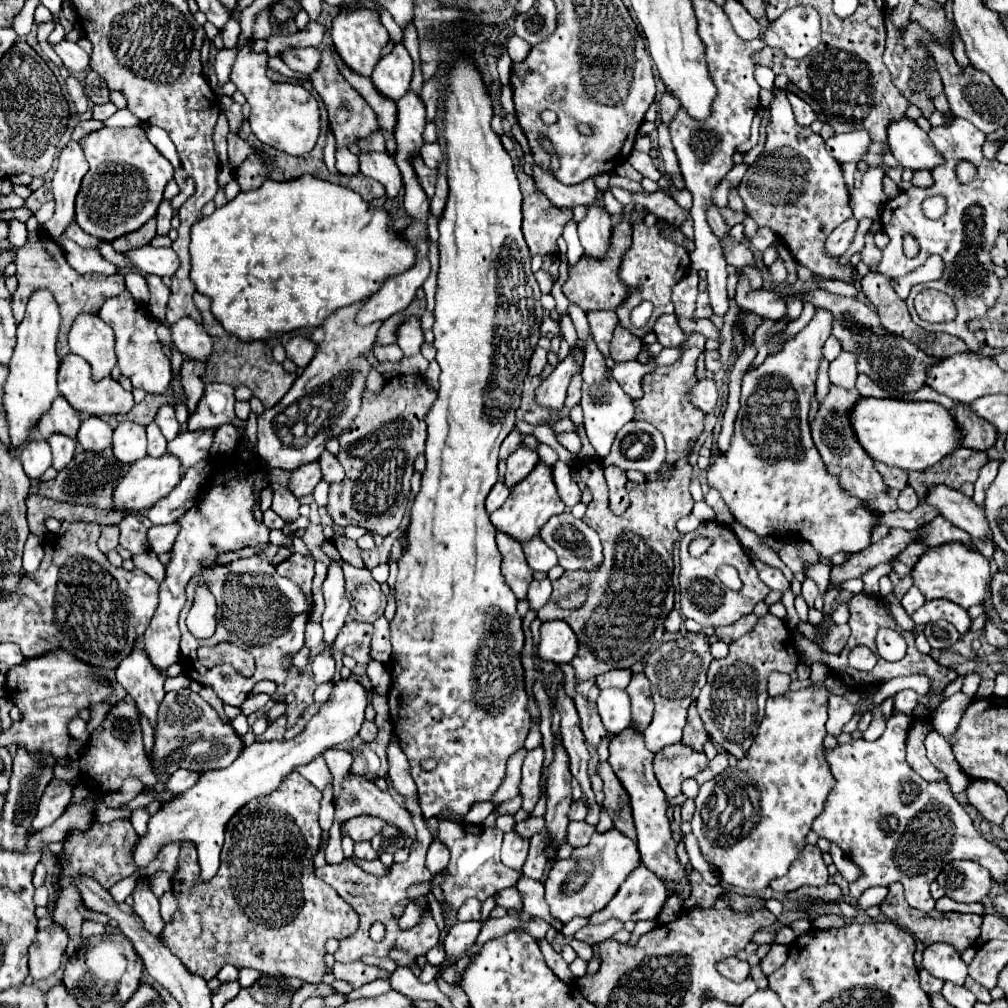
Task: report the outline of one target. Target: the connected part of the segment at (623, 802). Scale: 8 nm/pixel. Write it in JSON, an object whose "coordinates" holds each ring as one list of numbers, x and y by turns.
{"coordinates":[[608,763,598,765,598,775,604,779,604,793,606,793,606,797,602,801,602,807,612,817,614,827,620,833,624,833,626,837,632,837,632,841,636,841,636,827,634,827,634,819,632,819,628,793,620,785,618,777,614,775,614,771]]}

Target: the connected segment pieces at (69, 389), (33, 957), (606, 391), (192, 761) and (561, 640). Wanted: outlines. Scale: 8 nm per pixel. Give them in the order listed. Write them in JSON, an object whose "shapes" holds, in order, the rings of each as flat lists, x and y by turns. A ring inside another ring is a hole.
{"shapes":[[[68,353,62,361,60,361,60,369,58,369,58,389,60,393,68,399,68,403,86,417,102,417,102,415,128,415,130,409,136,405,134,397,130,391,122,389,122,385,118,381,114,381,112,377,102,379,100,383,94,383,90,377,90,365,74,355]],[[54,923,36,933,36,939,28,949,28,967,30,967,30,977,34,981,46,979,60,967,66,943,68,935,60,925]],[[570,301,570,307,568,307,568,315,570,319,574,321,574,327,578,331,578,335,582,339,586,339,586,353,584,353,584,369,582,369,582,379,584,379,584,385,582,385,582,409,584,409,584,425,586,425,586,435,592,443,592,447,596,449,596,453,604,459,608,457,610,449,612,449,612,443,616,439,616,433,618,429,622,429,628,421,634,419,634,399,624,393,624,389,620,387,620,383,608,375,610,369,602,357,602,353,596,349,596,343,592,341,592,335,590,335,590,329,588,329,588,323,586,323,586,313,578,307,578,305,572,305]],[[180,689,166,693,158,709,158,725,154,731,152,765,162,777,162,773,172,773,172,769,192,769,196,773,210,769,224,769,240,755,242,743,234,733,232,725,226,725,218,713,192,689]],[[546,621,540,627,538,655,552,663,570,663,576,657,576,633,566,621]]]}

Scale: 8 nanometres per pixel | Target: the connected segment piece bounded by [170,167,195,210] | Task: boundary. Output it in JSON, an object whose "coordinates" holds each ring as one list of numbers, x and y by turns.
{"coordinates":[[182,167,175,170,174,179,178,183,180,193,174,197,170,203,172,203,174,210,178,210,181,205,194,194,195,183]]}

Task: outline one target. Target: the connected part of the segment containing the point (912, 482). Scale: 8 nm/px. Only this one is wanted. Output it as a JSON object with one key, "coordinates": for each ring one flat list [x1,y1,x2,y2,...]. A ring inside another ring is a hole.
{"coordinates":[[956,447,952,453,948,453,940,463,932,465,924,471,912,471,908,475,908,485,918,493,922,499,926,491,938,483,944,483,952,489,960,489,962,483,970,481,974,483,980,469,988,463,988,453,984,451,972,451,966,447]]}

